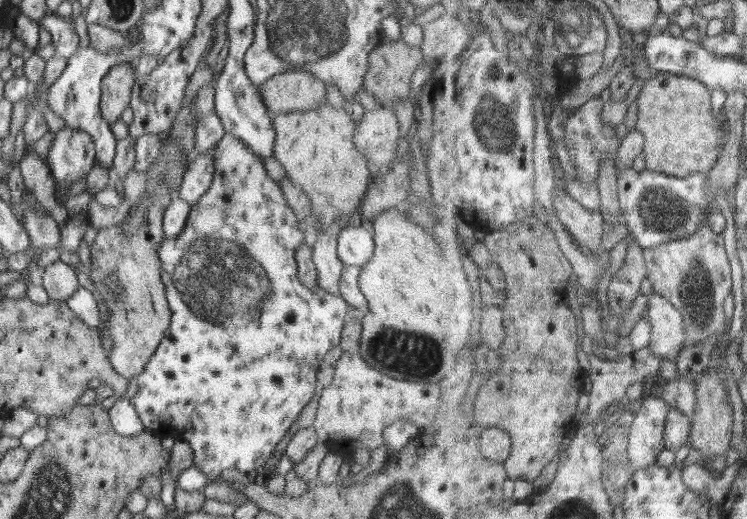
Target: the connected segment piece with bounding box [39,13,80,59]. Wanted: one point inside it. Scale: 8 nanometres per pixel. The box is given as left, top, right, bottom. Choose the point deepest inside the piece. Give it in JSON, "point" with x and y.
{"point":[65,39]}

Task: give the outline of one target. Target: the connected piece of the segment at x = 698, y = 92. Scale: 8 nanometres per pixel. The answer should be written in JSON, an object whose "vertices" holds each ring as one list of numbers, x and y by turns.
{"vertices":[[668,70,657,71,642,88,638,98,639,114,637,128,647,134,647,145,644,156,647,168,662,171,666,174,687,178,695,172,711,172,725,153,729,142,729,130,725,131,726,118,720,118,713,105,713,89,699,78,678,74]]}

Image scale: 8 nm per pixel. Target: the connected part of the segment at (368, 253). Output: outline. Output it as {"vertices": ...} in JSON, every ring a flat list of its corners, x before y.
{"vertices":[[347,223,337,238,337,255,344,264,362,266,373,256,374,233,368,224]]}

